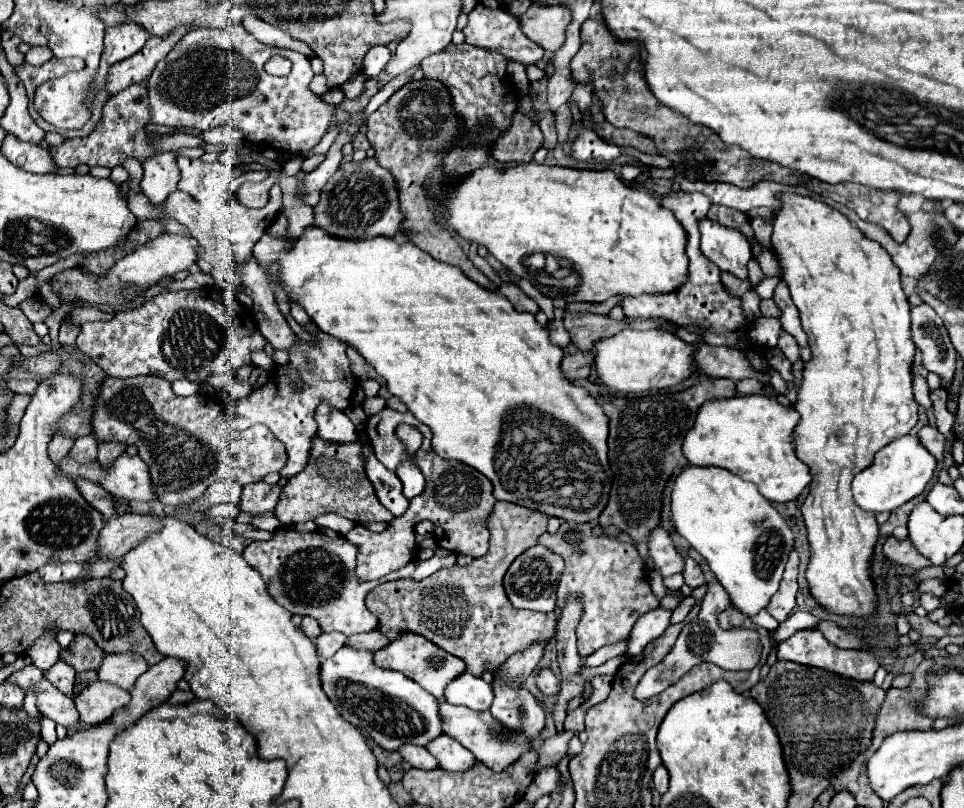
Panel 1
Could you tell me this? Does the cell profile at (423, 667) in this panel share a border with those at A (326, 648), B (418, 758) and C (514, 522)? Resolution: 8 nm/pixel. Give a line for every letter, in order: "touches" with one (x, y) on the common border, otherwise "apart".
A: apart
B: apart
C: touches (434, 645)

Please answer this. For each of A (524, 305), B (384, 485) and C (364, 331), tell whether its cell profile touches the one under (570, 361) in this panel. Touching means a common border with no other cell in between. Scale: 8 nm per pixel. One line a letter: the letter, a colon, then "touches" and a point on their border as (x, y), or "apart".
A: apart
B: apart
C: touches (562, 370)

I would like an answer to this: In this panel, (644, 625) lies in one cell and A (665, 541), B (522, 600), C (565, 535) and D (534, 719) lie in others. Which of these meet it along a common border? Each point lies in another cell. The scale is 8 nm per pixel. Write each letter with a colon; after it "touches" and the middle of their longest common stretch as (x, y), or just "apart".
A: apart
B: apart
C: touches (639, 617)
D: apart

